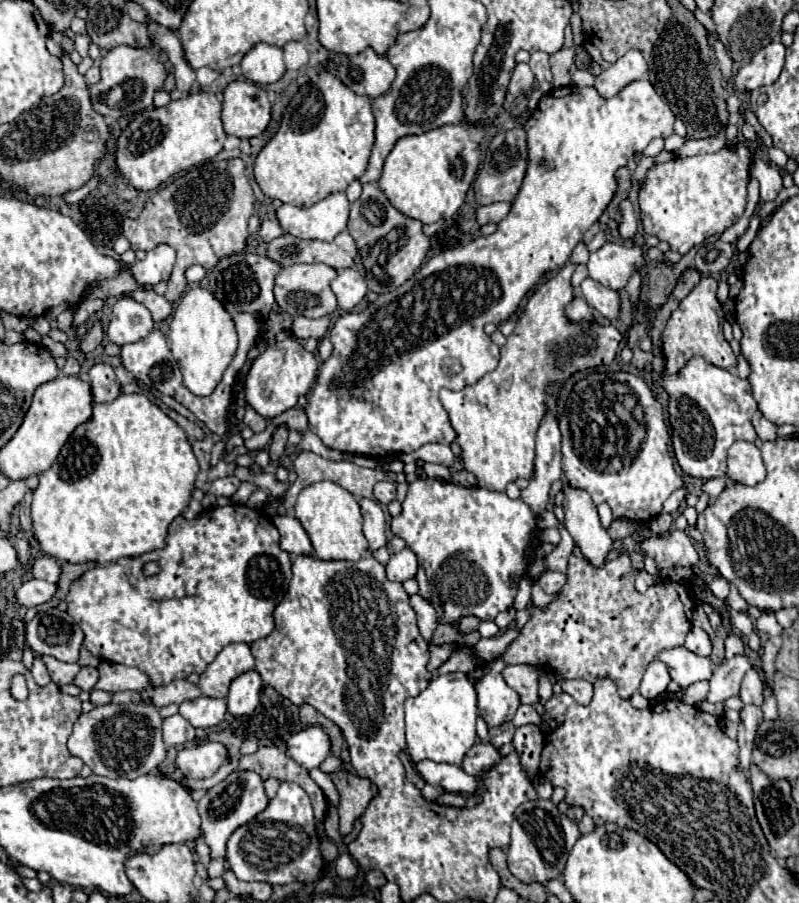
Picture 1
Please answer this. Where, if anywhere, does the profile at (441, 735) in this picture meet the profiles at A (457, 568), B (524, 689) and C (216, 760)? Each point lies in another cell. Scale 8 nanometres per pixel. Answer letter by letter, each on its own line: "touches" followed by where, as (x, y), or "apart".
A: apart
B: apart
C: apart

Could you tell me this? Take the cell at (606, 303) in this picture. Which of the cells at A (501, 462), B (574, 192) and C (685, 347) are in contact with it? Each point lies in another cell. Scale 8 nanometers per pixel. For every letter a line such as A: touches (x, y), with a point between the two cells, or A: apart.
A: touches (604, 317)
B: apart
C: apart

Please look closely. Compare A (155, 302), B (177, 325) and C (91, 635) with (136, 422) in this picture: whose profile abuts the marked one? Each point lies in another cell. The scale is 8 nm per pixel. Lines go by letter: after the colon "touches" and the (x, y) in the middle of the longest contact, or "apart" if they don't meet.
A: apart
B: apart
C: touches (147, 551)

